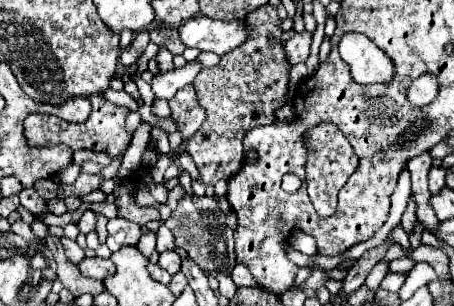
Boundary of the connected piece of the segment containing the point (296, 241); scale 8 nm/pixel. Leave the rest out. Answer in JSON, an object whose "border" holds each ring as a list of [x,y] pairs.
{"border":[[[294,230],[290,237],[289,243],[301,253],[307,256],[314,256],[318,254],[316,241],[310,235],[307,235],[298,230]]]}

